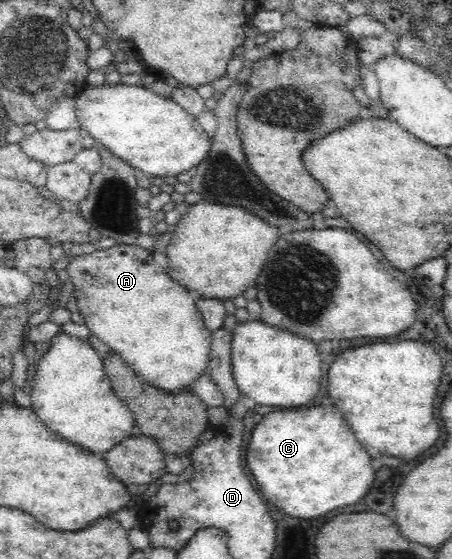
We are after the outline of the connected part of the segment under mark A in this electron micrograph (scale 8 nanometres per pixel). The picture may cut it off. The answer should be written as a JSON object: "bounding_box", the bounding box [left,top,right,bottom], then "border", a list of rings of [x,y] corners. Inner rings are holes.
{"bounding_box":[66,244,211,394],"border":[[[119,244],[112,246],[111,250],[105,250],[103,248],[97,248],[92,254],[81,254],[81,256],[75,256],[71,259],[66,270],[73,283],[74,292],[73,296],[76,299],[79,312],[84,317],[85,324],[91,330],[91,334],[95,334],[97,338],[103,340],[107,346],[109,346],[111,352],[117,353],[125,364],[131,370],[135,371],[137,376],[147,381],[149,384],[169,392],[170,394],[177,394],[179,390],[191,390],[193,386],[203,374],[206,374],[205,368],[207,362],[209,362],[209,354],[211,354],[211,331],[205,326],[203,317],[198,311],[195,295],[188,291],[184,286],[181,286],[178,282],[175,282],[167,273],[166,267],[159,266],[153,259],[152,252],[149,249],[145,249],[139,245],[131,244]]]}

